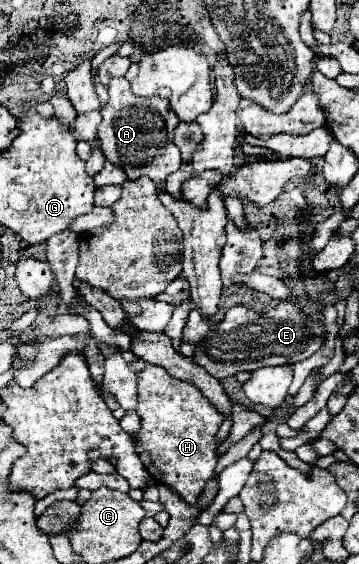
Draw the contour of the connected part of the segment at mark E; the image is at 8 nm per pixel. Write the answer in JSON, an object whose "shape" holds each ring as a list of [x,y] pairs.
{"shape":[[[281,301],[273,309],[263,313],[237,305],[225,313],[225,319],[221,323],[217,323],[213,329],[207,331],[205,341],[195,345],[195,353],[191,361],[205,367],[215,379],[223,379],[223,377],[233,377],[239,371],[257,371],[259,367],[265,367],[265,365],[293,365],[297,361],[303,361],[321,349],[321,341],[325,339],[323,335],[325,335],[325,329],[319,325],[317,315],[307,317],[293,301]]]}

